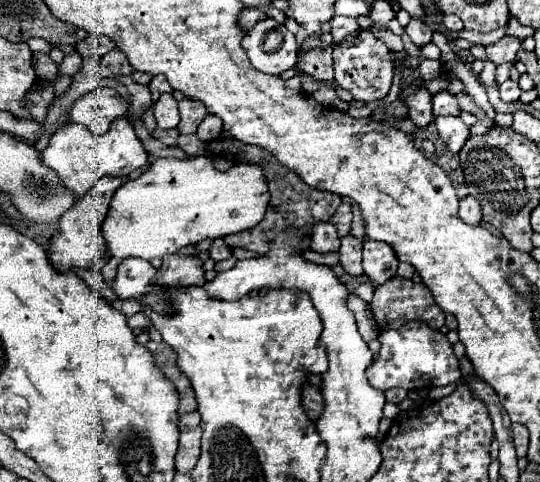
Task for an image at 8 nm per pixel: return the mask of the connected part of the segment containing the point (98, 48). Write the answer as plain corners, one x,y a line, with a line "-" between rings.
86,37
84,41
76,43
76,51
82,55
82,59
90,59
90,57
98,59
98,57
110,53
112,49
116,49
116,45
108,37
96,37
96,39

